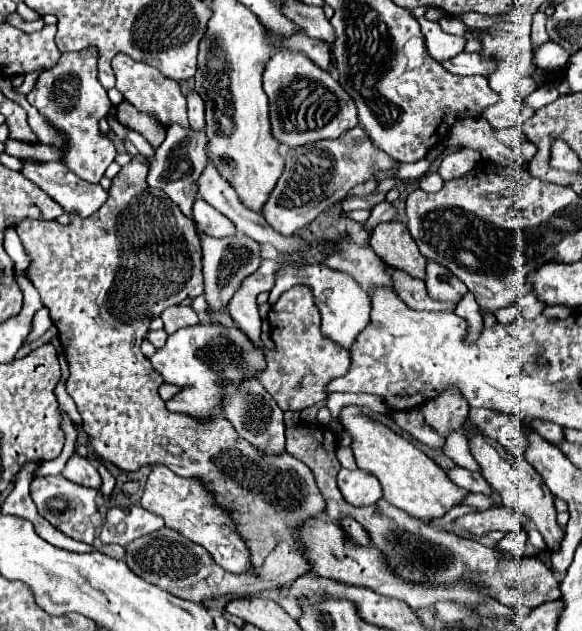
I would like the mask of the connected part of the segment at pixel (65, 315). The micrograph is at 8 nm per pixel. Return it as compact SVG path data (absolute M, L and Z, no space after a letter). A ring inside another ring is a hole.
M132 159L130 165L122 169L122 173L124 187L120 193L110 191L102 209L98 209L98 213L90 215L88 219L72 219L68 227L60 225L58 221L38 219L24 219L16 225L26 255L30 257L26 277L30 277L32 285L38 289L42 303L50 311L50 317L58 329L64 355L70 365L66 391L82 415L82 427L92 449L102 459L124 471L136 471L142 465L162 463L180 477L202 477L208 489L214 491L216 501L232 513L242 539L250 547L254 571L244 575L232 575L226 571L222 571L224 575L212 575L214 559L210 553L194 543L186 543L182 535L168 527L132 541L126 547L126 563L144 581L158 585L160 589L166 589L168 593L174 593L186 601L202 601L218 595L246 595L290 583L310 569L310 561L306 561L306 557L294 549L294 533L290 533L290 525L302 525L306 517L322 517L326 511L322 493L314 481L314 475L310 469L306 469L306 465L302 465L302 461L298 461L298 457L290 457L286 451L282 451L278 457L266 457L266 453L258 453L258 449L242 439L232 429L230 421L222 417L214 417L214 421L198 425L194 417L166 409L158 395L162 377L140 353L140 343L148 331L150 321L160 317L166 307L202 295L202 243L198 241L194 221L188 219L166 193L146 185L148 167L142 161Z

